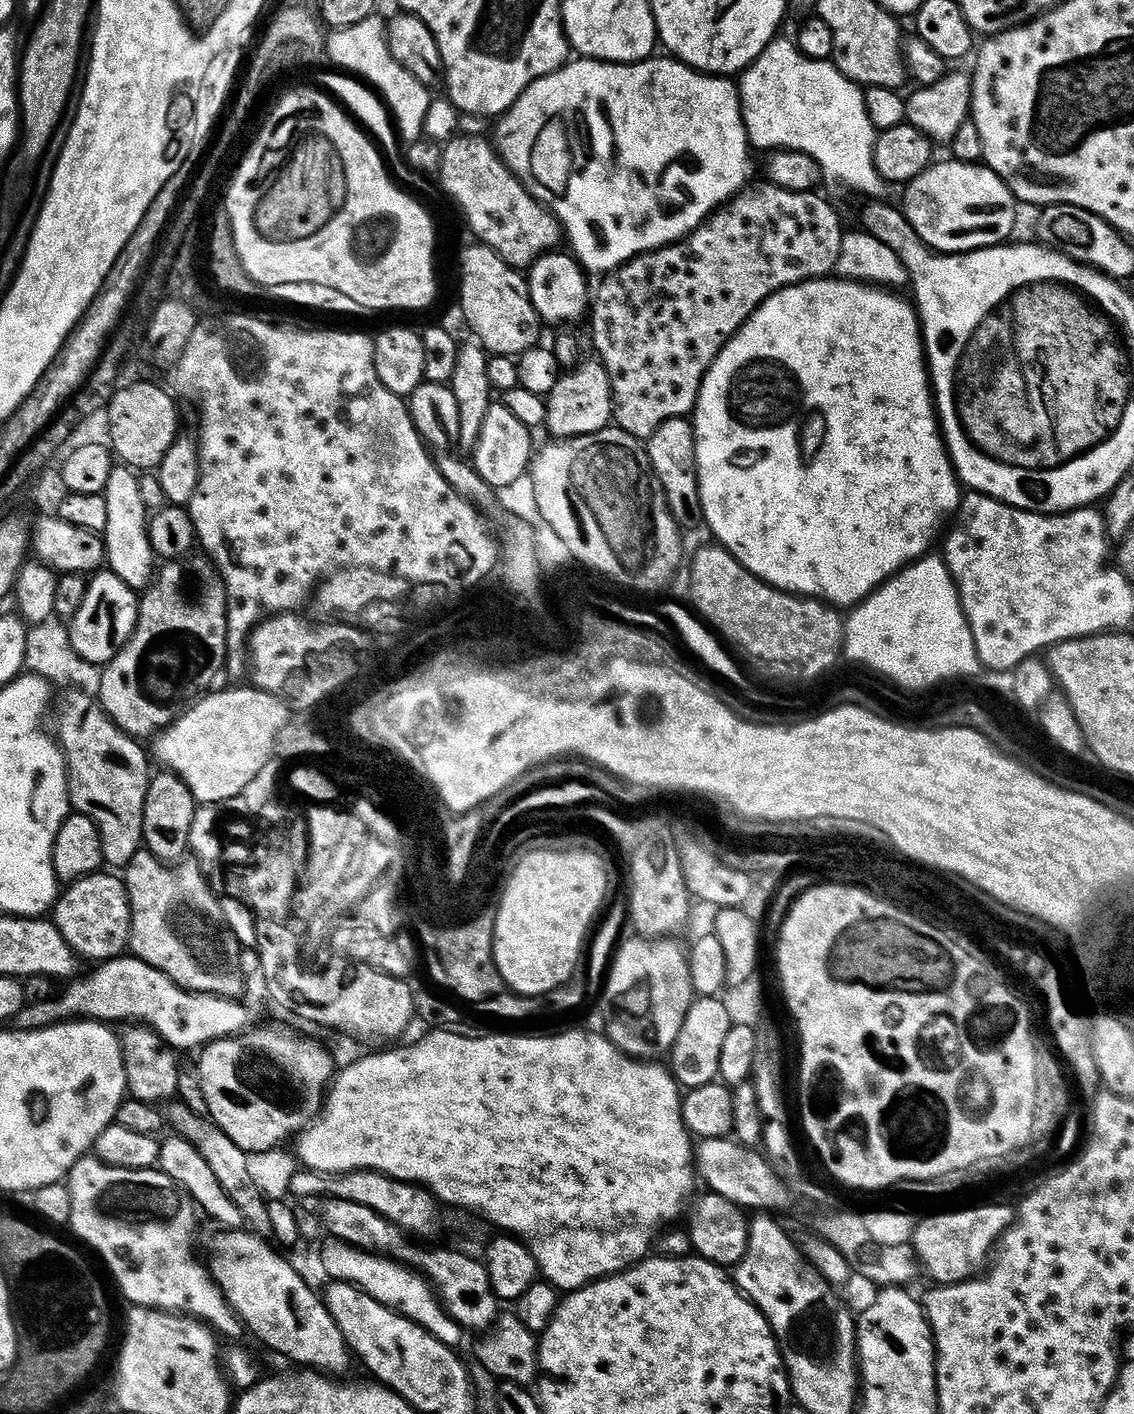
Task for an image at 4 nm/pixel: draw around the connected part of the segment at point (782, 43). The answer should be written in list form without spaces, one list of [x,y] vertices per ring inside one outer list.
[[[777,38],[753,64],[744,69],[739,77],[738,87],[740,111],[744,113],[748,139],[757,149],[806,154],[820,164],[821,173],[845,177],[867,194],[875,194],[882,187],[881,178],[872,167],[872,145],[878,129],[868,116],[865,89],[843,76],[831,59],[809,60],[801,54],[793,41],[791,44],[788,40]]]

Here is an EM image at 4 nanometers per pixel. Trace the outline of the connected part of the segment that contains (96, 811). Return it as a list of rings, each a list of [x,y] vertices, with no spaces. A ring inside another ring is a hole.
[[[99,706],[89,707],[86,722],[74,737],[62,742],[68,766],[68,798],[81,816],[89,816],[100,831],[104,863],[109,869],[127,869],[145,847],[144,807],[150,783],[150,756],[139,739],[127,736]]]

